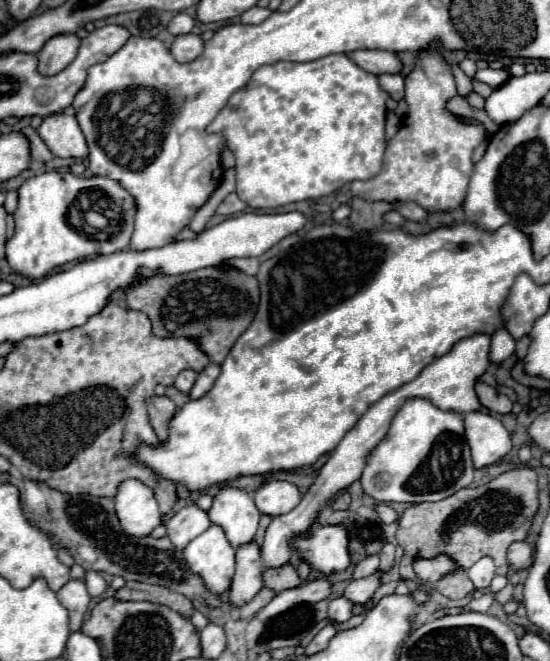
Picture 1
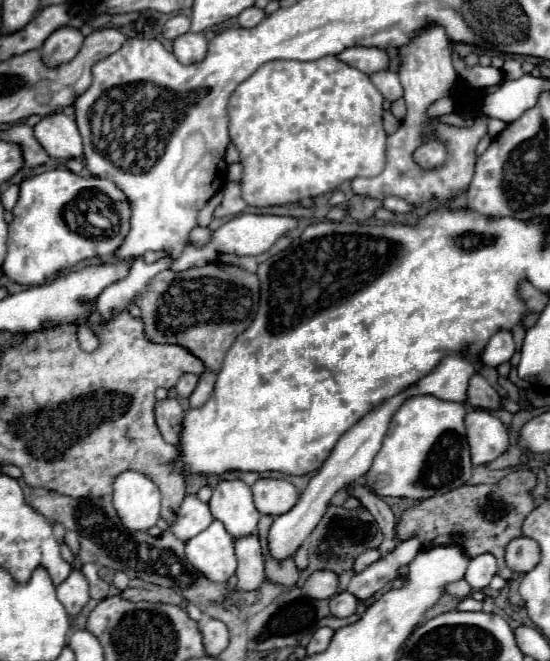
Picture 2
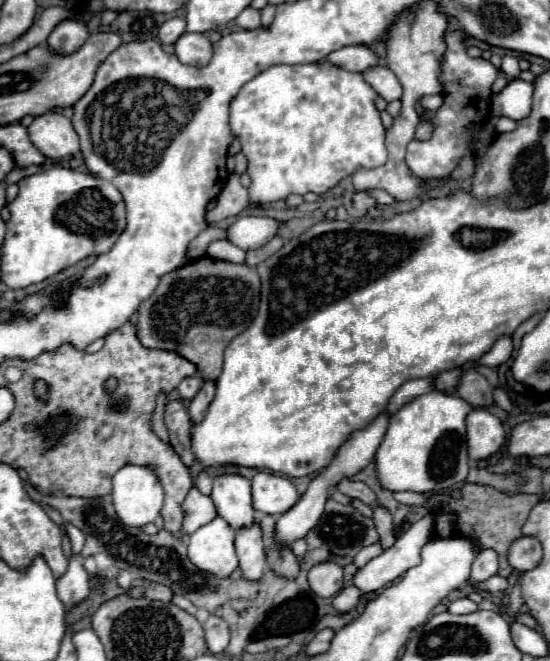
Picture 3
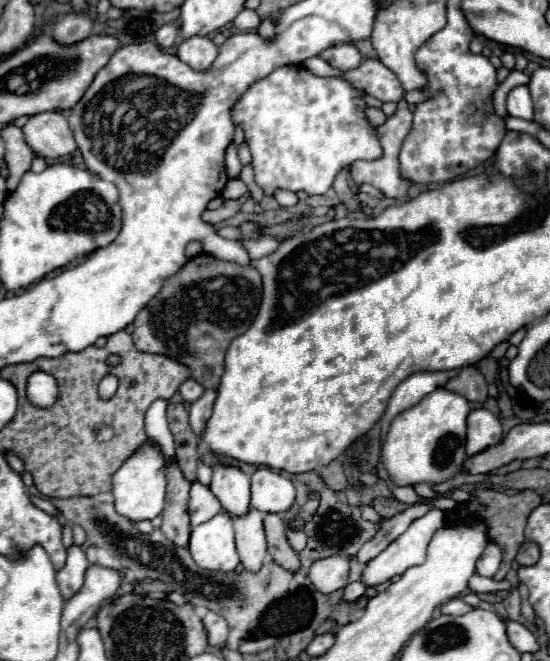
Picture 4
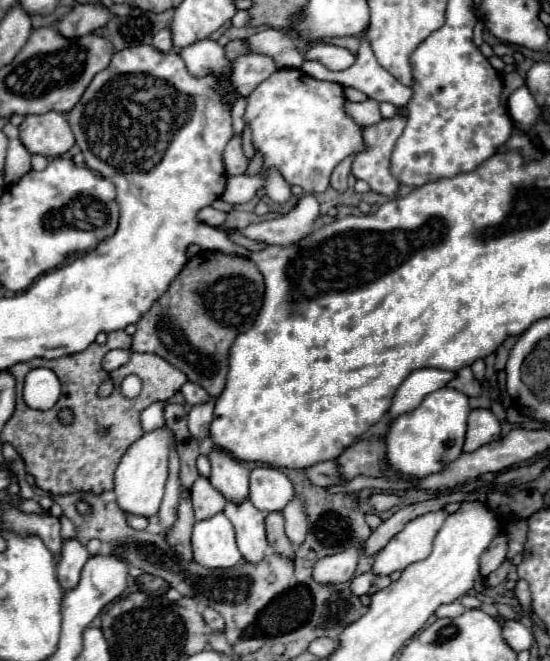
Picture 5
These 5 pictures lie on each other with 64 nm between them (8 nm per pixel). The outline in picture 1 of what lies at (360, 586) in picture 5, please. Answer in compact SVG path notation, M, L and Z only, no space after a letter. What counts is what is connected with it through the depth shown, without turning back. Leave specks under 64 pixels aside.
M336 598L328 606L328 618L332 622L346 622L352 616L352 602L346 598Z

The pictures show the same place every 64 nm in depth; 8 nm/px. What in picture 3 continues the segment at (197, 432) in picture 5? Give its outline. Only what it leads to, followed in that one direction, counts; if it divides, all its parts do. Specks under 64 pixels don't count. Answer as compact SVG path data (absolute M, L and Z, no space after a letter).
M204 380L200 392L198 392L198 394L192 398L192 402L190 402L190 416L192 416L192 422L202 420L202 416L204 416L208 404L210 404L212 398L214 398L214 392L216 392L214 382L212 382L212 380Z

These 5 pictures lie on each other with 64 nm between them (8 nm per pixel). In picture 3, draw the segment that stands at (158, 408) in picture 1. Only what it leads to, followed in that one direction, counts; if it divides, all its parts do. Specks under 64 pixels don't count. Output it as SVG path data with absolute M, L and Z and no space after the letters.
M170 400L166 404L166 408L164 408L164 424L168 428L172 448L178 452L178 456L182 458L182 462L186 466L192 466L194 464L194 456L190 452L192 420L190 420L190 416L184 410L180 400Z

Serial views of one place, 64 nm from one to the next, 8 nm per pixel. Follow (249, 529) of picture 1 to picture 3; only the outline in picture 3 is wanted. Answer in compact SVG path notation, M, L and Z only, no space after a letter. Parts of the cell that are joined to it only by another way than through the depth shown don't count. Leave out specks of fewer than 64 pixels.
M236 474L218 476L214 480L210 498L216 506L218 516L222 516L232 530L240 530L242 526L252 526L256 522L250 480Z

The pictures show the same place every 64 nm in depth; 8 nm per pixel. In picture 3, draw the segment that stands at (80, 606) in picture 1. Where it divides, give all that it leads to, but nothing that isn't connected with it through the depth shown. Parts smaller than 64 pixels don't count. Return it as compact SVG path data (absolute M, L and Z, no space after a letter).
M72 556L70 566L62 578L56 580L58 598L66 606L66 610L72 610L78 602L86 600L90 596L90 576L86 574L82 566L82 556Z

